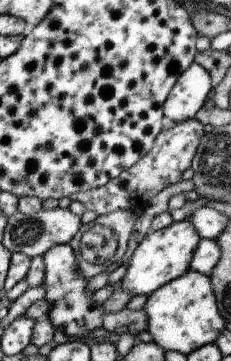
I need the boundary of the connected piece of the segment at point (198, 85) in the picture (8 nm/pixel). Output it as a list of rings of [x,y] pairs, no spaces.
[[[196,62],[180,73],[163,102],[163,116],[172,122],[192,119],[212,91],[208,72]]]

